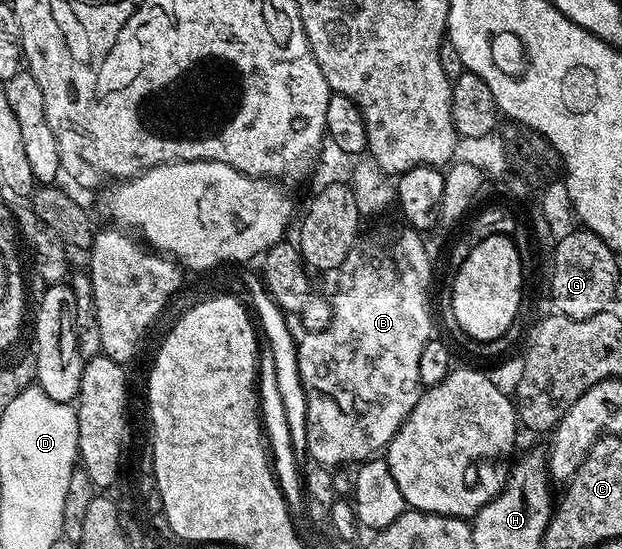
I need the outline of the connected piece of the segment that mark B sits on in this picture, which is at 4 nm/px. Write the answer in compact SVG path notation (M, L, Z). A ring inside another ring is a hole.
M398 226L360 234L349 249L349 257L339 266L335 292L330 292L333 317L329 325L321 333L304 334L297 343L297 365L307 398L307 455L321 467L339 469L342 463L358 465L378 456L407 420L421 394L421 349L433 338L431 311L427 308L431 259L423 244L424 236L413 227Z

